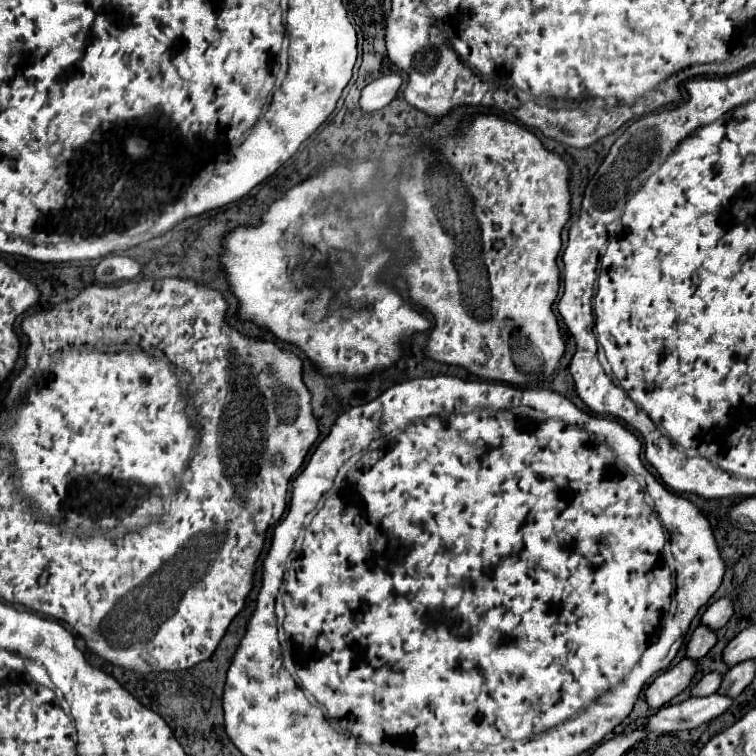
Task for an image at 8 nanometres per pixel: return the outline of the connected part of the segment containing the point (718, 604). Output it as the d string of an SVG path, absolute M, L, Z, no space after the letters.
M720 597L708 605L706 613L702 615L702 623L712 629L720 629L728 623L732 613L734 613L734 601L730 597Z

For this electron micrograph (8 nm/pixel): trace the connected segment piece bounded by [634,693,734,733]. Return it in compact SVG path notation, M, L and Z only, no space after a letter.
M712 693L708 697L690 697L678 705L662 707L658 709L658 713L646 719L638 719L634 725L646 723L648 731L656 731L656 733L696 729L702 723L708 723L718 715L722 715L724 711L728 711L732 701L734 701L732 697L720 693Z

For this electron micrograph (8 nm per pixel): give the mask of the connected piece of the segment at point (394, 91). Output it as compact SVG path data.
M388 73L368 83L362 89L362 97L360 97L362 111L376 111L386 107L398 95L400 85L402 85L402 77L398 73Z

